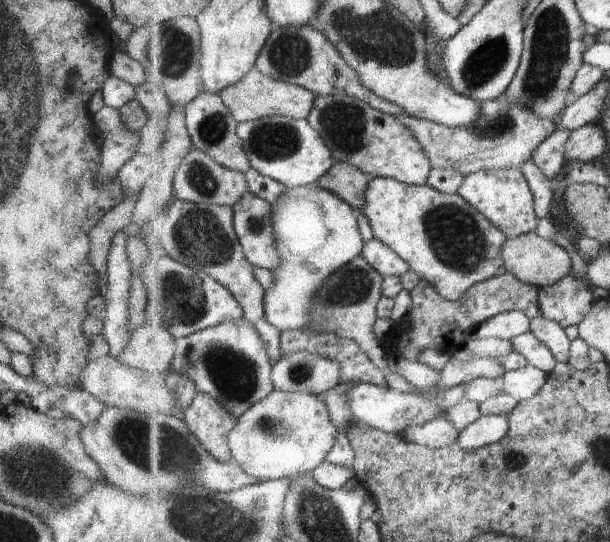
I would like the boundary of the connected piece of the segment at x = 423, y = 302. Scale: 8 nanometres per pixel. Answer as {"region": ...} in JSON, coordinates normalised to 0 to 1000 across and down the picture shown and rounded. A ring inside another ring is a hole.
{"region":[[[833,500],[802,517],[775,526],[752,554],[734,554],[702,517],[692,515],[674,539],[675,570],[662,590],[646,596],[636,637],[646,646],[634,648],[646,659],[684,666],[693,644],[711,642],[741,659],[748,646],[761,640],[766,625],[792,592],[811,581],[839,572],[857,574],[867,587],[889,579],[884,561],[884,528],[874,528]]]}

